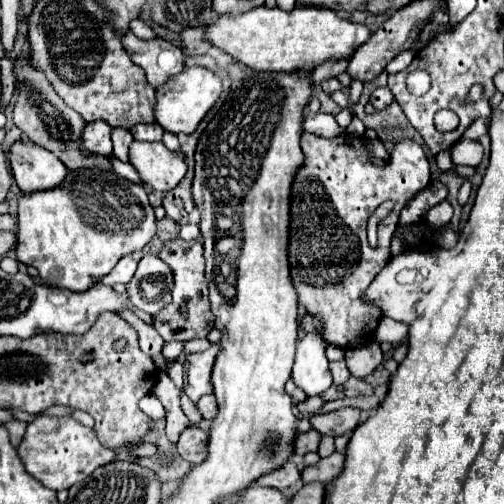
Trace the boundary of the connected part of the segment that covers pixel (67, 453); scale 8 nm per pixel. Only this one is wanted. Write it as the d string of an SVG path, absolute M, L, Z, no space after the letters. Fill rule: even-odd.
M41 416L33 420L27 426L25 438L19 444L17 452L21 452L23 464L29 474L33 474L43 486L51 490L69 490L73 484L83 482L103 464L109 464L111 460L117 460L117 452L111 448L105 448L95 430L79 424L71 416L63 418L47 418Z

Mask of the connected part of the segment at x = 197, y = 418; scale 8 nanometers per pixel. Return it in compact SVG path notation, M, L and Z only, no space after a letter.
M181 394L181 408L183 408L183 412L185 412L185 416L193 422L193 424L199 424L201 422L201 414L197 412L197 408L195 408L195 404L185 396L185 394Z

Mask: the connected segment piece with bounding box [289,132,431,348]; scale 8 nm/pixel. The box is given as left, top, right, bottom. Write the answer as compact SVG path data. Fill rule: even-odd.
M303 132L301 148L305 162L299 166L291 186L291 282L305 312L321 320L319 334L327 344L359 348L373 338L371 332L377 328L383 314L379 306L365 302L363 294L377 272L391 260L391 252L379 252L369 246L365 234L367 220L385 200L395 202L393 216L399 216L403 206L431 184L429 162L423 148L413 140L401 140L387 166L371 164L365 140L353 134L321 138ZM333 212L337 218L331 218Z

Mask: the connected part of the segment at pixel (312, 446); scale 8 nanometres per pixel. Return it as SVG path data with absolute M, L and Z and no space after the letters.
M309 430L309 432L299 432L297 436L297 444L295 444L295 454L303 456L307 452L317 452L321 444L321 434L317 430Z

